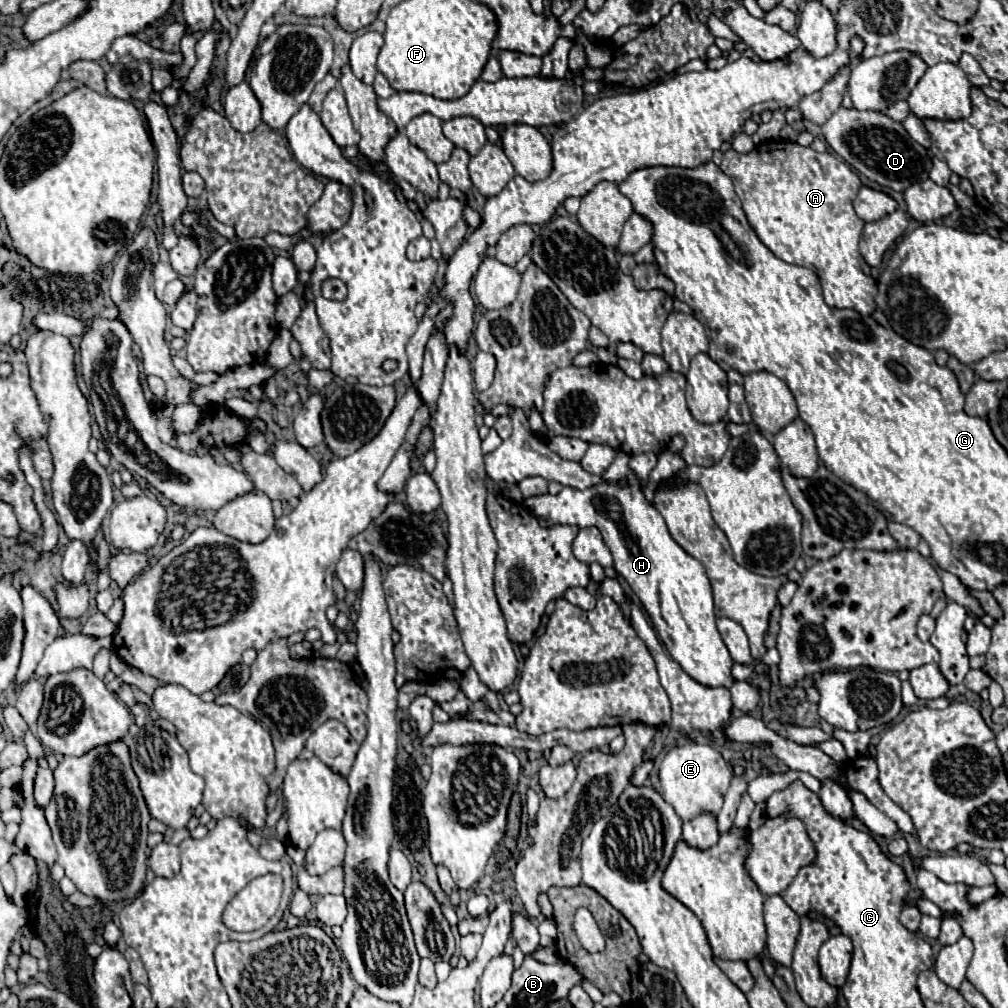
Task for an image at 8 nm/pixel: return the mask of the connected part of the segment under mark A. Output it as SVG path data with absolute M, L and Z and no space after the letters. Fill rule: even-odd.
M774 140L756 146L748 154L724 152L720 168L732 178L748 222L774 256L814 270L830 308L848 308L872 316L876 310L876 282L858 252L864 222L852 208L862 182L844 160L832 152L820 154L796 142Z

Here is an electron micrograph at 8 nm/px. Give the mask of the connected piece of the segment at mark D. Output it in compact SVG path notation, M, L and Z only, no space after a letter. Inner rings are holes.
M838 108L824 124L822 136L828 146L842 156L852 168L856 168L866 178L888 186L892 190L904 192L916 182L924 182L932 168L932 160L924 146L914 142L900 122L894 122L884 112L860 112L856 108Z

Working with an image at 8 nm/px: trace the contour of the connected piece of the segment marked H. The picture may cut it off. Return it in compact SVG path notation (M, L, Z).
M618 452L616 456L612 466L602 474L600 484L586 490L566 486L556 496L544 494L528 498L526 506L536 518L550 518L554 524L572 524L578 528L596 526L614 556L614 570L640 598L670 656L696 682L710 688L730 688L734 684L734 660L716 628L712 588L706 570L672 540L662 514L644 498L642 482L630 474L630 456L626 452Z

